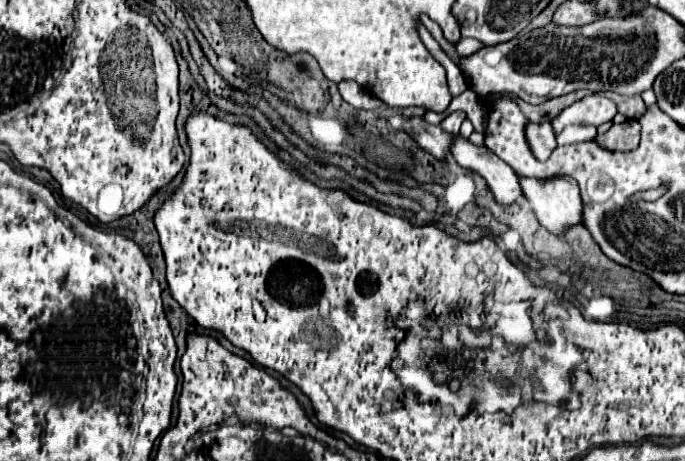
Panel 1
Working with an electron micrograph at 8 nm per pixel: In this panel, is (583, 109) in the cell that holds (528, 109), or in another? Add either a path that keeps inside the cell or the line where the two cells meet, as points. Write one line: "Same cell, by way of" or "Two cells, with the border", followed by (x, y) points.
Two cells, with the border (551, 123), (564, 108), (568, 108), (568, 106), (575, 104), (575, 101), (582, 98)

